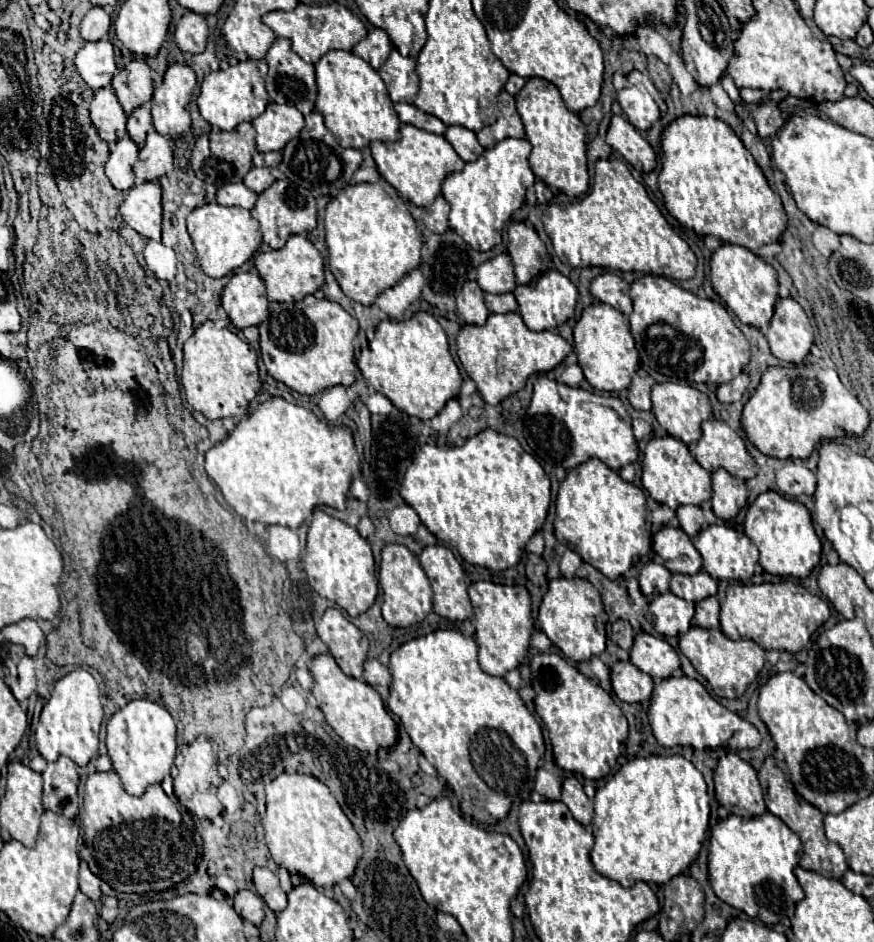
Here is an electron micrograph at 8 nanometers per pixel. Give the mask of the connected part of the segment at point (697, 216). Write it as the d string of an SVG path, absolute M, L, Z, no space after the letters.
M683 116L661 134L663 158L659 190L667 212L699 236L715 236L723 244L739 244L751 252L779 242L787 214L781 198L769 188L761 168L735 132L717 118Z

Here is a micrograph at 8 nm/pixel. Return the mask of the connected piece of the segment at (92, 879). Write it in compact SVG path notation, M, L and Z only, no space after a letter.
M81 862L81 872L79 872L79 890L83 894L87 894L93 902L99 902L101 898L101 888L99 888L101 880L87 868L85 862Z

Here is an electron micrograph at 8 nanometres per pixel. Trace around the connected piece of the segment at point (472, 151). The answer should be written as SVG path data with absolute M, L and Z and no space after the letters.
M449 126L445 132L445 138L451 142L451 146L455 148L455 152L461 156L461 160L471 162L475 158L479 158L479 154L483 154L483 146L477 142L475 132L463 128L463 126Z

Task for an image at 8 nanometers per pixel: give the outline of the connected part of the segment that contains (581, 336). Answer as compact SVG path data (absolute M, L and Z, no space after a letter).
M593 304L583 310L579 322L573 328L573 349L577 352L579 366L587 382L605 392L621 392L629 388L631 376L639 368L639 354L629 330L629 318L607 304Z

